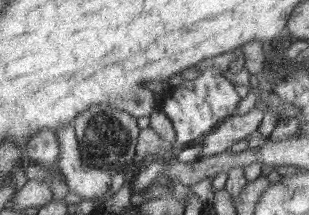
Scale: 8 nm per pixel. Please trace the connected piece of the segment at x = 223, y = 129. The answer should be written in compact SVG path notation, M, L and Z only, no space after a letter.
M252 109L243 115L232 115L205 137L199 159L207 161L210 157L241 146L252 131L258 131L263 120L263 111Z

